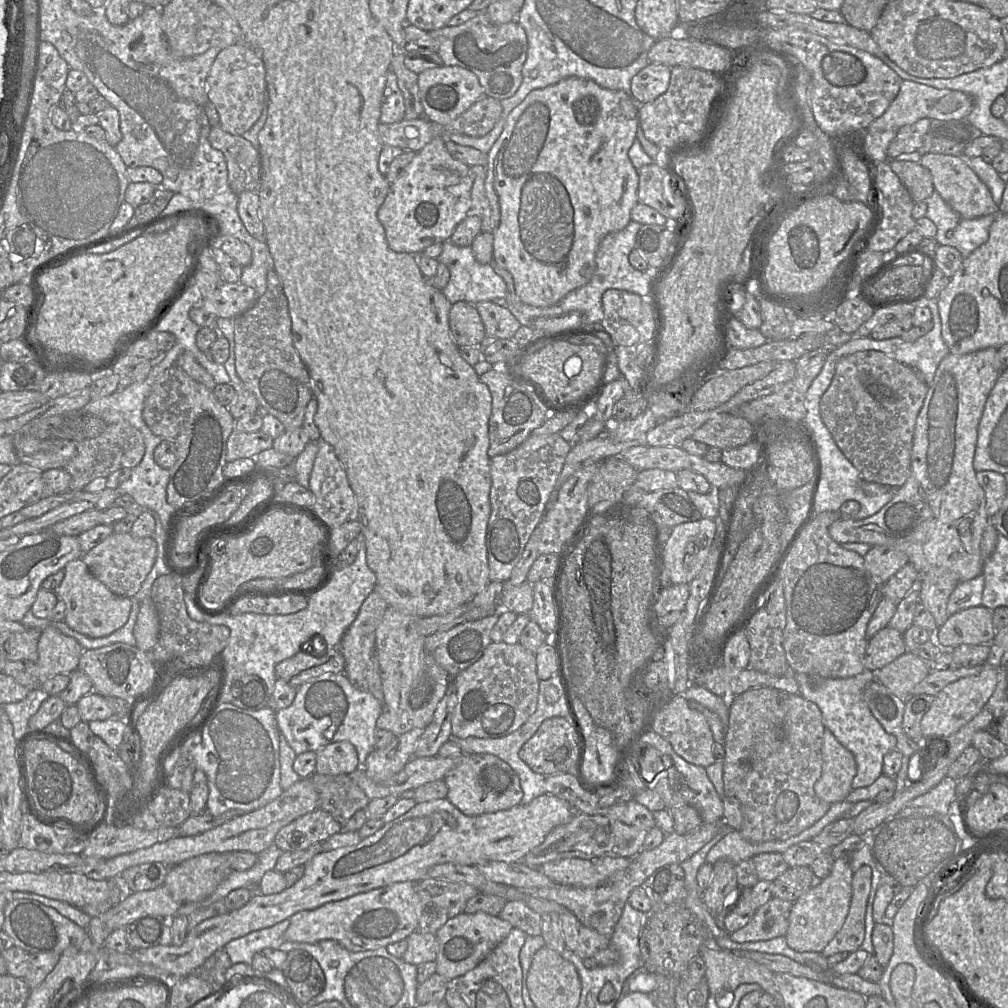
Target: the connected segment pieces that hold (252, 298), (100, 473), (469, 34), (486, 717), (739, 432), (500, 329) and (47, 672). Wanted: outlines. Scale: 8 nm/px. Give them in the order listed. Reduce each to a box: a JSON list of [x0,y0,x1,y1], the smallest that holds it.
[[200,282,257,319],[20,422,144,519],[429,11,528,100],[450,642,539,739],[691,412,760,450],[476,301,521,339],[38,626,84,683]]

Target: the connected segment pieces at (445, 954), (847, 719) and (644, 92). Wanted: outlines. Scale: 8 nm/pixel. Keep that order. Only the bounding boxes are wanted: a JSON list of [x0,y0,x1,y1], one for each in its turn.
[[436,911,512,980],[794,671,897,788],[631,63,670,104]]

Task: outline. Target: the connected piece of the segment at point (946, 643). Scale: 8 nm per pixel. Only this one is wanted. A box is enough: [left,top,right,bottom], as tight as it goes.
[934,605,995,650]

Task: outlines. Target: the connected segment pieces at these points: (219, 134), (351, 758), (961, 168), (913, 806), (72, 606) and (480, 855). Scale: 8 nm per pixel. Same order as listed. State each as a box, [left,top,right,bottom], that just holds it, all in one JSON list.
[[208,125,261,195],[315,741,359,775],[920,153,999,219],[895,776,957,833],[56,558,132,638],[130,793,574,978]]

